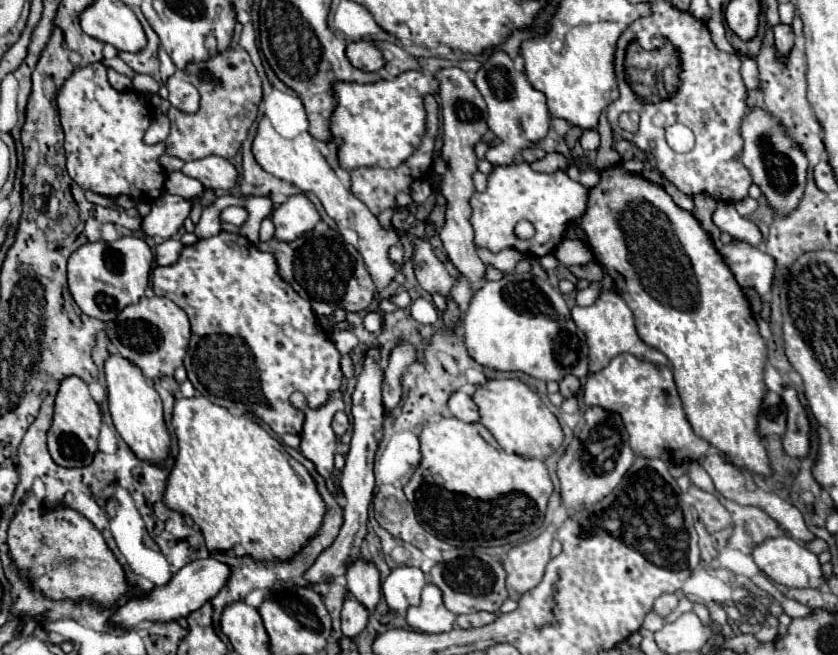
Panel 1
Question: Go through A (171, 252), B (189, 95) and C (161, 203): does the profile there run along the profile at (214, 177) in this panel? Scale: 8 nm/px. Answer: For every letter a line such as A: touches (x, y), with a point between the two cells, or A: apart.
A: apart
B: apart
C: apart

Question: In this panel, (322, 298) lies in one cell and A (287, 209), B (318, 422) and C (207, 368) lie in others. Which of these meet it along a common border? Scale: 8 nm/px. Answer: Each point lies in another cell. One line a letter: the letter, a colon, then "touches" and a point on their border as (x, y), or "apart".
A: touches (297, 237)
B: apart
C: touches (287, 281)

